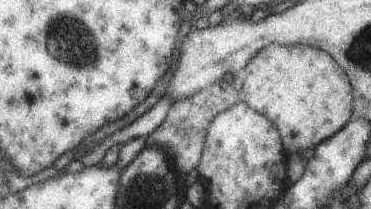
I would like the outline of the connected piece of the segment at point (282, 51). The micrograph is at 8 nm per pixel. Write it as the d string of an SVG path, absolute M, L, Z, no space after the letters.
M269 44L266 48L260 49L243 69L246 77L240 91L241 100L264 115L276 127L287 156L287 182L293 183L305 171L307 160L301 152L304 149L314 150L319 142L330 138L351 120L354 91L346 73L334 59L323 50L308 45Z

